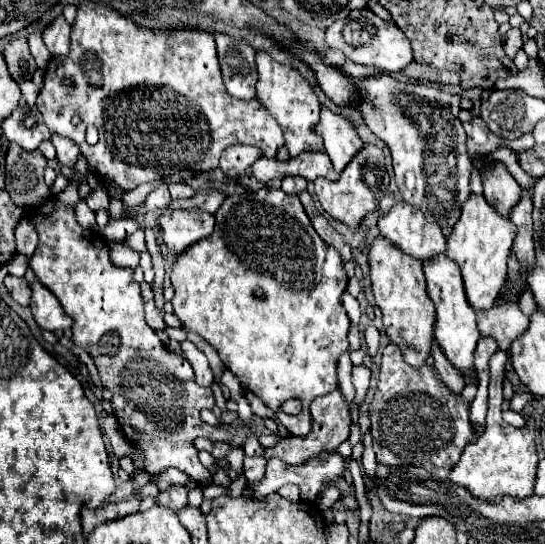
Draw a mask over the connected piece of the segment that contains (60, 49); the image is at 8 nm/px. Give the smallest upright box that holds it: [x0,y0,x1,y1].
[43,16,71,56]

